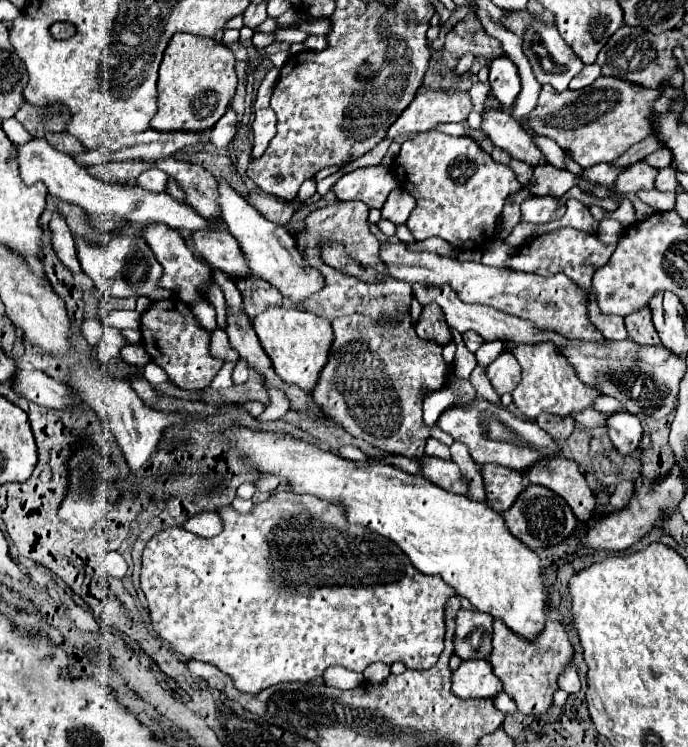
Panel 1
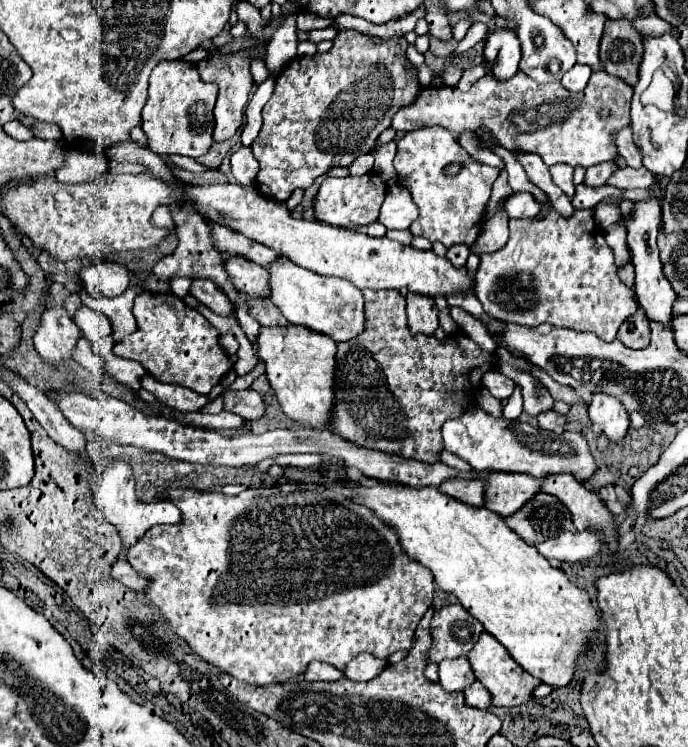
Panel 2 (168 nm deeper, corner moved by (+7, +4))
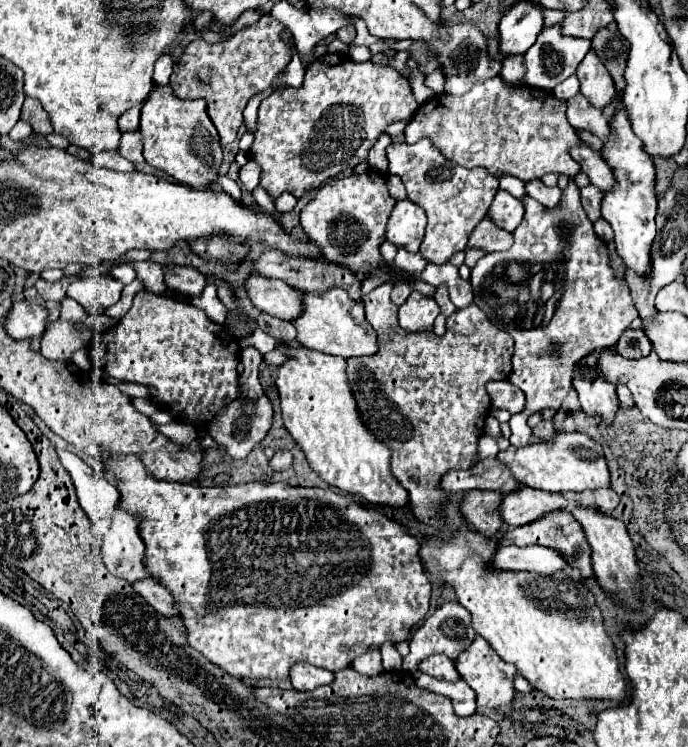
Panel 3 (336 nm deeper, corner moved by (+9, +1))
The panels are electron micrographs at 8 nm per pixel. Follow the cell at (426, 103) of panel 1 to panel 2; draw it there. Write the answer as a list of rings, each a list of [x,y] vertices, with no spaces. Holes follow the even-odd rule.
[[[522,71],[504,83],[498,83],[494,75],[486,73],[472,85],[470,91],[464,93],[456,87],[422,89],[412,105],[394,115],[392,127],[408,133],[414,129],[440,125],[456,139],[462,131],[470,131],[478,137],[480,145],[488,149],[498,145],[512,153],[536,153],[548,167],[556,163],[592,167],[610,161],[616,155],[612,133],[630,125],[630,99],[632,87],[604,71],[592,73],[588,87],[580,93],[566,91],[560,81],[536,83]],[[482,131],[490,133],[488,141],[482,139]]]

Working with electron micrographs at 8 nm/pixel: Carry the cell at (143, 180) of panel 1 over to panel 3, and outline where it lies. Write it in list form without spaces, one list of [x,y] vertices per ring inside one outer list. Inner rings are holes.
[[[110,150],[110,152],[96,152],[92,156],[92,162],[102,166],[102,168],[110,168],[110,170],[120,170],[120,172],[132,172],[136,170],[132,162],[128,162],[126,158],[122,158],[116,150]]]

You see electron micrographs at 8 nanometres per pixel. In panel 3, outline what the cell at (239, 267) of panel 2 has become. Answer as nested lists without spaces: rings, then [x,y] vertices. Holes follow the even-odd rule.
[[[250,276],[244,282],[250,302],[270,316],[282,320],[294,320],[298,316],[298,290],[282,280],[270,280],[264,276]]]

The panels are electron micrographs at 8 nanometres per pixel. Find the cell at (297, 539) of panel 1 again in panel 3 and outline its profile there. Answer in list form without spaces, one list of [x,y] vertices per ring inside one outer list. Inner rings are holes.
[[[104,458],[104,464],[110,474],[114,474],[118,482],[118,490],[122,494],[120,502],[126,506],[126,510],[136,512],[142,516],[140,524],[140,536],[146,544],[146,558],[144,566],[146,572],[156,578],[162,586],[166,586],[174,598],[174,604],[178,608],[178,614],[182,618],[182,624],[188,632],[188,642],[194,650],[198,650],[206,660],[222,668],[224,672],[232,674],[240,680],[284,680],[288,678],[290,668],[296,662],[310,662],[312,666],[326,668],[330,672],[344,670],[354,662],[354,658],[364,656],[370,650],[380,650],[384,642],[402,642],[412,636],[414,626],[424,620],[428,614],[428,602],[430,602],[430,582],[426,576],[426,570],[422,568],[420,556],[418,556],[418,540],[398,522],[386,518],[378,510],[370,506],[362,506],[352,496],[342,496],[332,490],[322,488],[300,488],[290,486],[284,482],[248,482],[248,484],[234,484],[234,486],[198,486],[198,484],[180,484],[180,482],[164,482],[156,480],[146,472],[142,462],[136,458]]]

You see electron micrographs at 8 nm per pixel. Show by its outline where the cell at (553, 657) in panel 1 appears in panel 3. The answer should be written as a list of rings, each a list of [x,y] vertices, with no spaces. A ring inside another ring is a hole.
[[[476,636],[476,640],[456,658],[456,670],[460,672],[462,680],[470,684],[470,688],[476,692],[476,702],[478,706],[488,706],[488,708],[500,708],[506,706],[514,700],[516,690],[514,690],[514,678],[518,676],[518,670],[504,662],[492,648],[490,644],[482,638]]]

